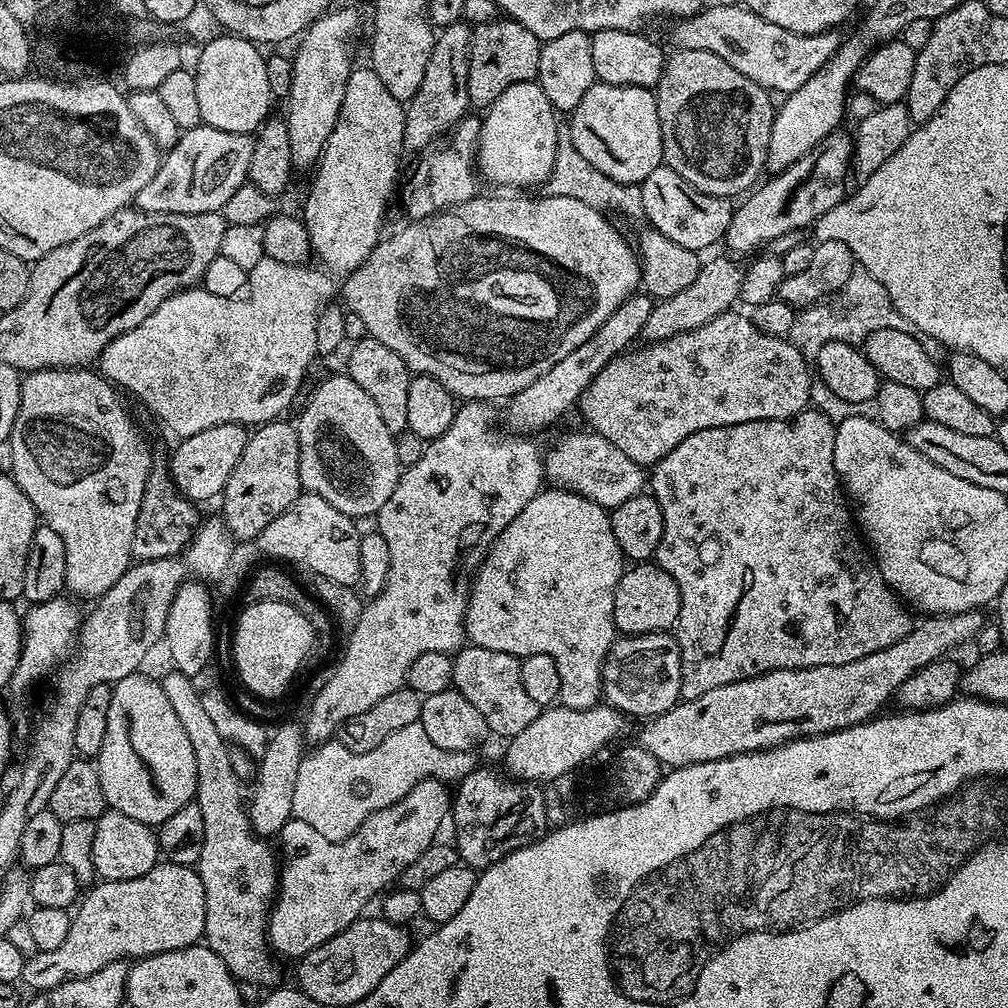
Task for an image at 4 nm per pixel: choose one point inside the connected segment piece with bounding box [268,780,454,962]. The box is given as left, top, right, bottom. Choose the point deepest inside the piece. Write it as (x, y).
(323, 885)

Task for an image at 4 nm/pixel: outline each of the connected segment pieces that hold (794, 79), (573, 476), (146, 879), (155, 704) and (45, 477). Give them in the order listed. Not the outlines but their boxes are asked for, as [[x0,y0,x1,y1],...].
[[675,2,842,94],[544,430,646,510],[22,862,206,994],[94,675,196,826],[10,368,154,598]]

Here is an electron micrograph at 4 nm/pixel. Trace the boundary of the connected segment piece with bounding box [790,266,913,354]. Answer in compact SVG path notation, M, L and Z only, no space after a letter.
M859 266L854 270L854 274L850 274L850 282L846 282L846 286L840 289L831 304L832 308L824 308L828 306L805 308L793 319L790 339L801 352L815 354L822 346L826 346L826 342L834 342L835 340L860 346L874 330L893 328L903 332L913 331L912 324L906 322L906 318L902 318L902 314L898 314L898 310L894 310L894 302L890 302L890 294L886 294L886 286L882 286L882 282L878 282L878 278L874 278L865 268Z

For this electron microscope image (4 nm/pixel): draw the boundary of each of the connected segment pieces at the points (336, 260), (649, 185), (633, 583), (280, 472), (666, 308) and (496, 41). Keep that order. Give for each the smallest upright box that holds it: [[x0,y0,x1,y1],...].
[[302,66,405,278],[639,166,734,253],[614,562,680,636],[222,418,302,541],[642,255,744,342],[469,18,542,109]]

